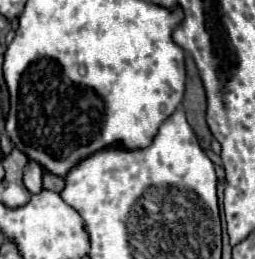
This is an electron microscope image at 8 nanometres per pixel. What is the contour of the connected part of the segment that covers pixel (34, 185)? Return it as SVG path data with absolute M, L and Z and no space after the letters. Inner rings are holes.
M28 164L26 168L24 168L24 186L26 186L26 190L28 192L32 192L32 194L40 194L42 192L42 180L38 178L38 174L40 174L40 168L36 168L36 164Z

